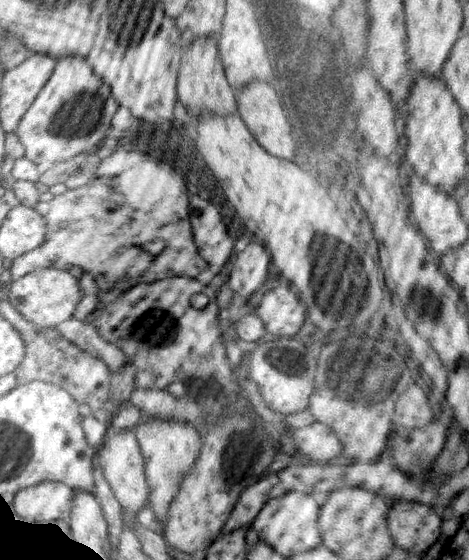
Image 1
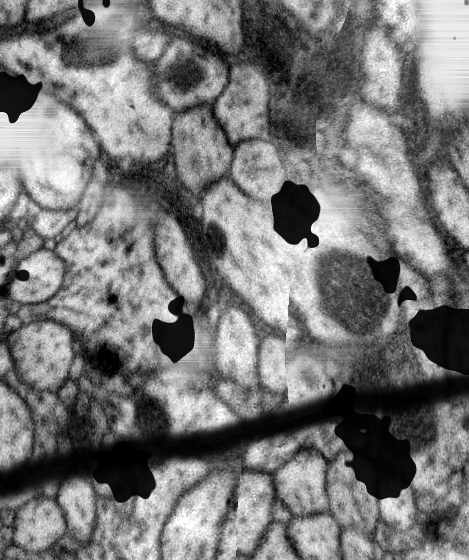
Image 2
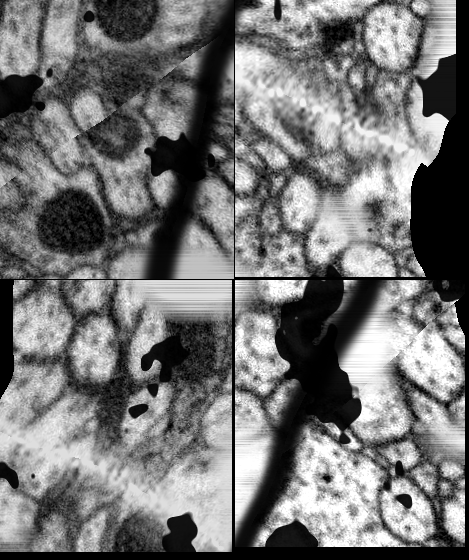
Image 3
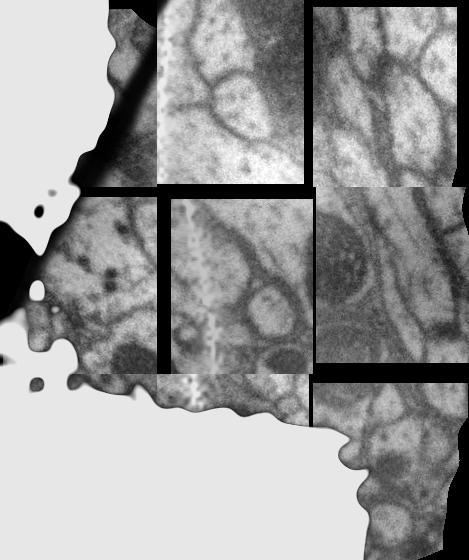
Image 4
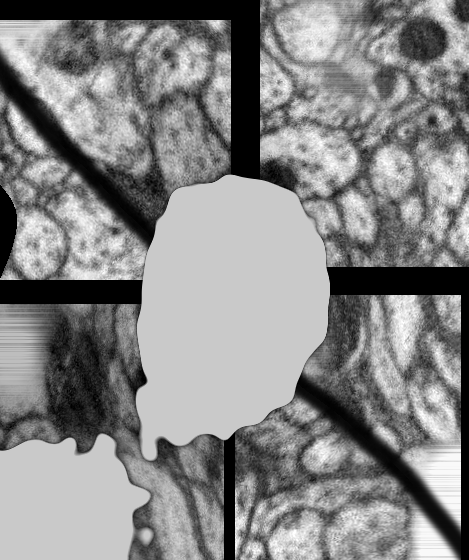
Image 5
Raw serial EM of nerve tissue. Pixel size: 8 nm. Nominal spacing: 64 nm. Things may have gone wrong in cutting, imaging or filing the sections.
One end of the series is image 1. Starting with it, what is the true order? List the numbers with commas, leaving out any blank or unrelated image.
1, 4, 5, 2, 3

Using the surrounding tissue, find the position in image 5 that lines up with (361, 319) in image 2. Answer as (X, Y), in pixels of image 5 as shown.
(336, 357)

